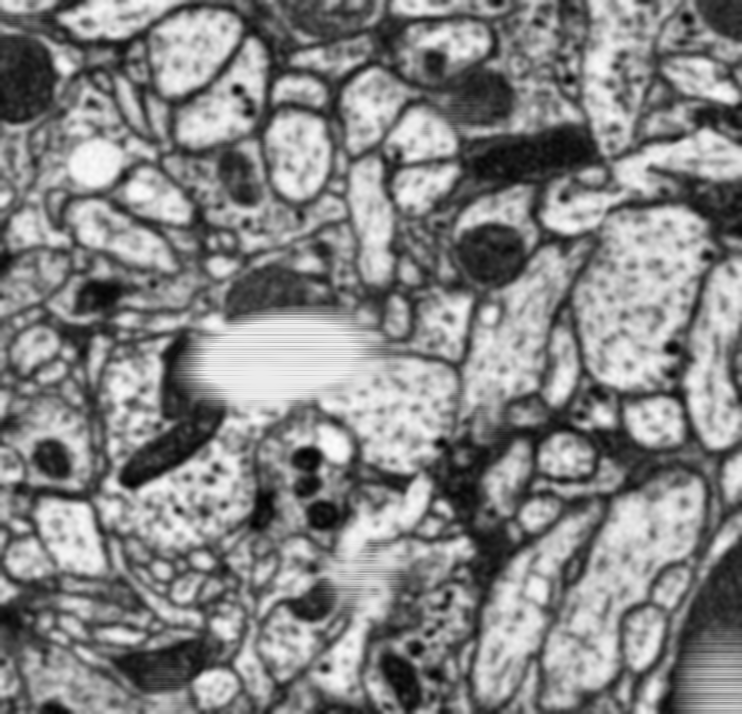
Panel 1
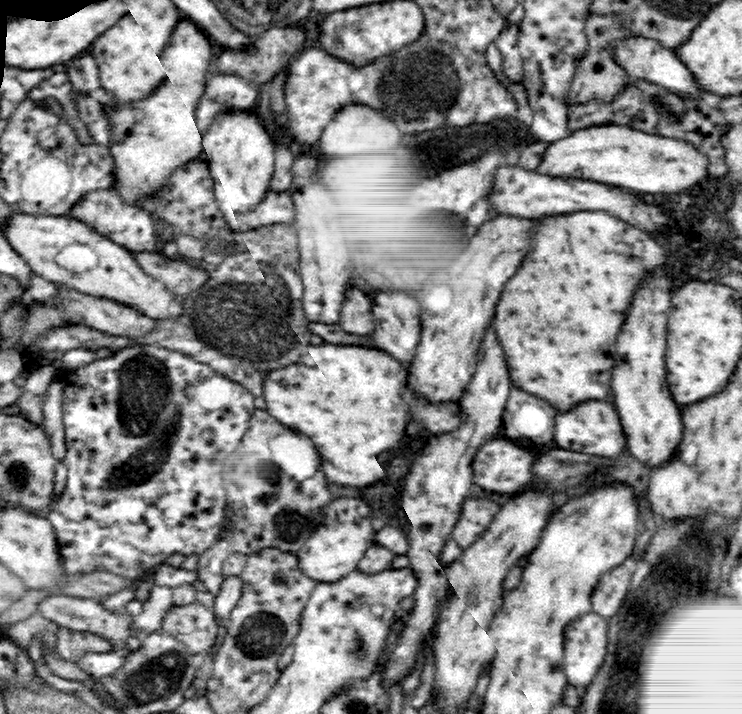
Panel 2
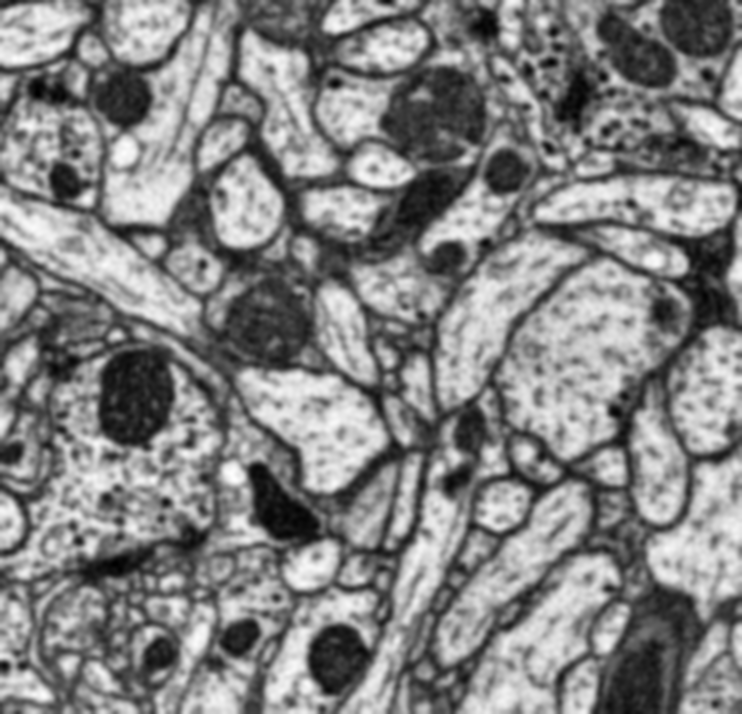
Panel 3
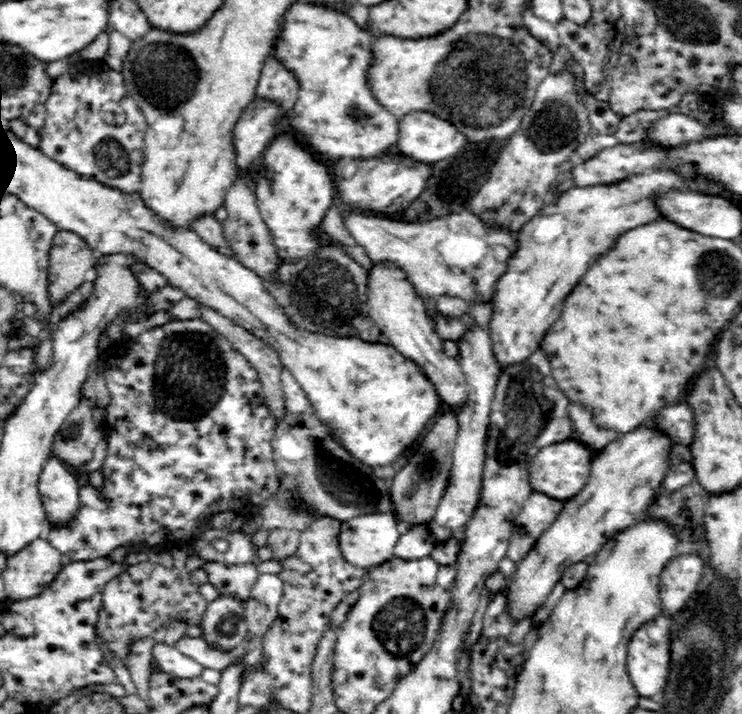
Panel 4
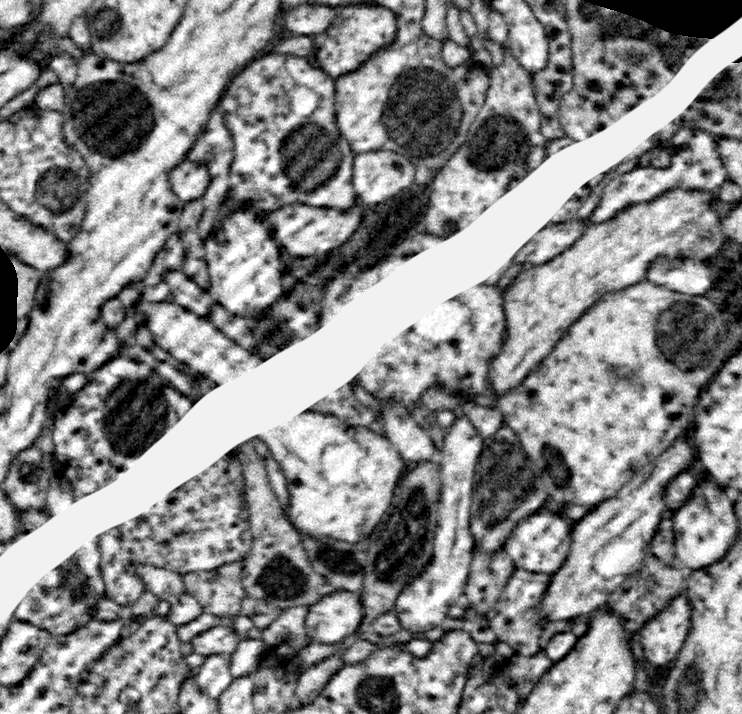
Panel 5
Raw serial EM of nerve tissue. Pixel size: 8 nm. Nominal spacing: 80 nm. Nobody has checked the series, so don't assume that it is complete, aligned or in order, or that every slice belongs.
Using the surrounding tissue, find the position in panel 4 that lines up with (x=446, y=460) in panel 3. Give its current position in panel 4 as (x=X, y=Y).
(x=503, y=425)

